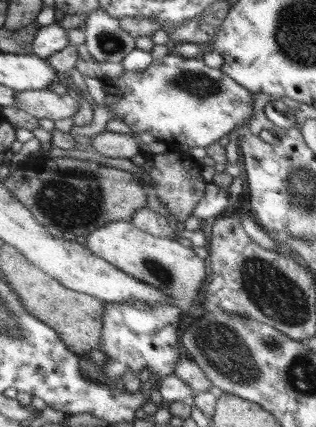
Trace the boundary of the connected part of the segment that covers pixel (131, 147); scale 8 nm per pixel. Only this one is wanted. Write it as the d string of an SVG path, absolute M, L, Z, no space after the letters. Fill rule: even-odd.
M102 132L92 137L92 148L103 157L131 159L141 152L138 142L128 134L118 132Z

